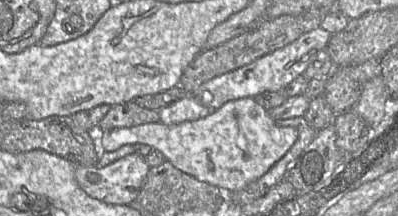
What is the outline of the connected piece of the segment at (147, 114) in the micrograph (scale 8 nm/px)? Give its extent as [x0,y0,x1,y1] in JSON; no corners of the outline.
[98,101,159,131]

